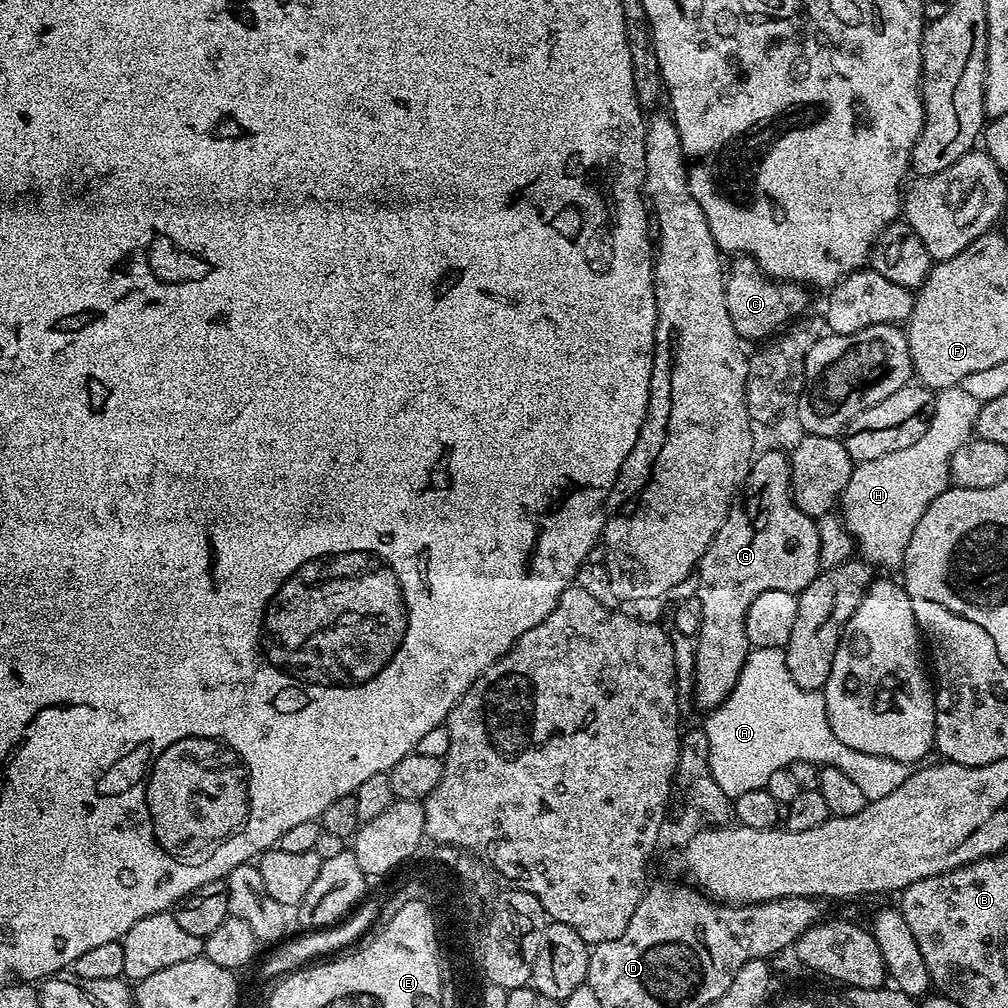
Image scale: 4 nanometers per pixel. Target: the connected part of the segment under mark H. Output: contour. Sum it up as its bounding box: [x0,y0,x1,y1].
[840,385,981,569]

